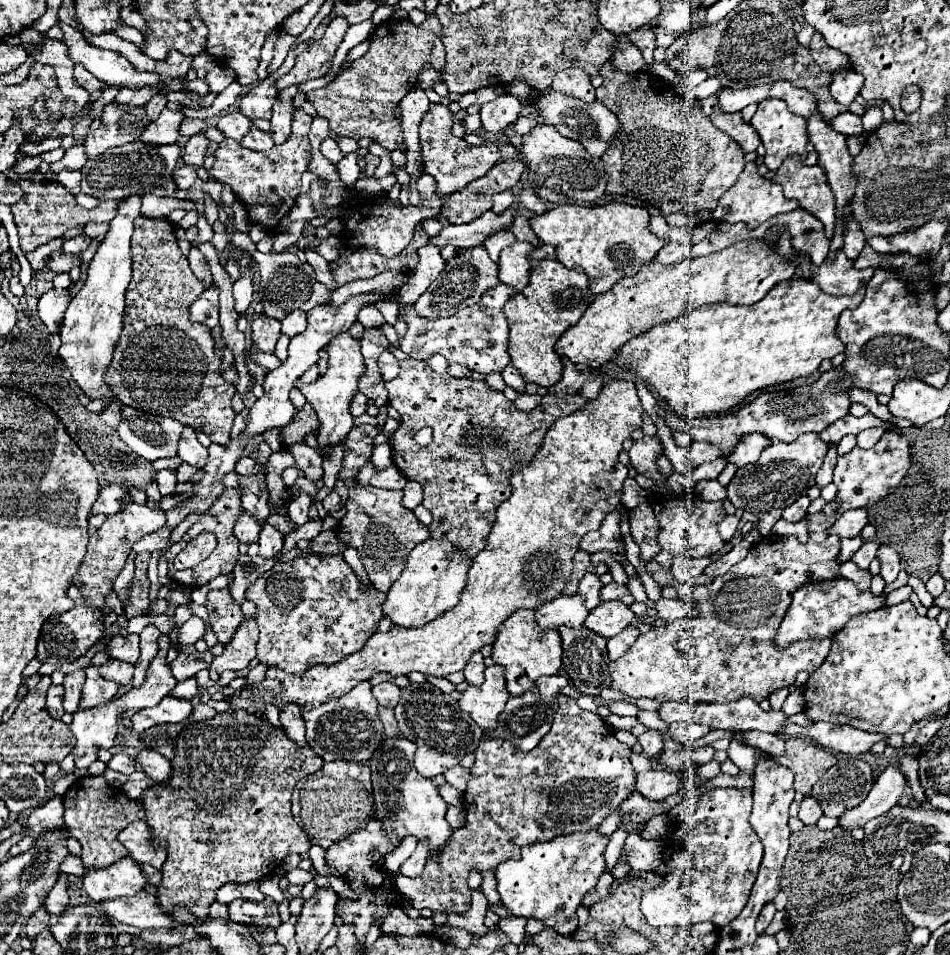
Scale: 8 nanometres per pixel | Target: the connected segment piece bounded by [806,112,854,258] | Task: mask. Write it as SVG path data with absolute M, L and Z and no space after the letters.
M814 112L812 116L806 118L806 134L808 134L808 140L816 146L818 164L824 166L826 176L828 176L828 184L830 184L834 196L836 196L838 222L836 222L836 234L834 234L832 244L830 244L830 258L834 258L834 250L842 248L842 206L846 206L852 200L852 196L854 196L854 174L850 170L852 156L848 154L848 148L846 148L846 136L838 134L830 124L826 124L818 112Z

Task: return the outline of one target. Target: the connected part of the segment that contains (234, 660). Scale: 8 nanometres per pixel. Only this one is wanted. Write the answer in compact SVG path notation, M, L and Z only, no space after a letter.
M242 622L236 628L234 638L226 644L224 652L216 656L210 664L210 670L222 674L226 670L244 670L256 658L256 642L258 642L258 626L256 622Z

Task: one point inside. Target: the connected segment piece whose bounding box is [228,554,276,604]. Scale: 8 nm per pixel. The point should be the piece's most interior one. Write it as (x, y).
(249, 568)

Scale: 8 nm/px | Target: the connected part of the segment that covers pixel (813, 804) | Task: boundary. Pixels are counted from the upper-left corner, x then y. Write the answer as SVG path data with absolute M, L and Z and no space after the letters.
M806 796L805 799L800 803L798 818L805 825L815 825L820 816L822 816L822 808L820 808L818 800L812 796Z

